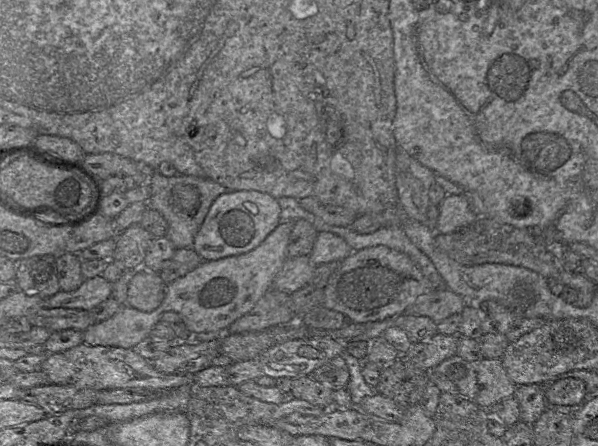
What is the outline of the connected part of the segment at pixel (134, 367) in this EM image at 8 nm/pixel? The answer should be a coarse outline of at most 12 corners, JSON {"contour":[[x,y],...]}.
{"contour":[[85,343],[49,353],[51,384],[97,391],[171,390],[167,374],[133,349]]}

